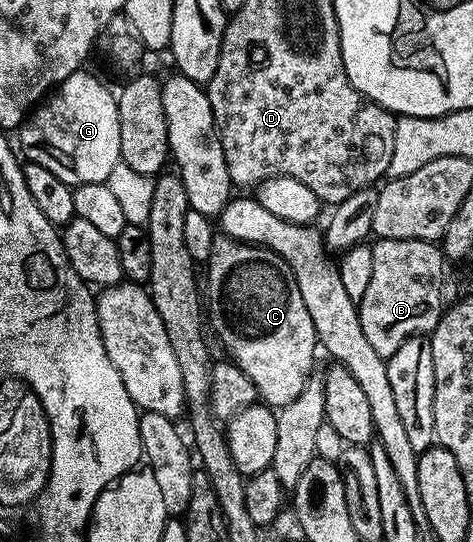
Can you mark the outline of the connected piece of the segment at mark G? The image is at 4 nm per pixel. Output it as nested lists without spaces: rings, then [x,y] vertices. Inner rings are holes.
[[[80,71],[69,75],[59,86],[28,116],[18,130],[18,148],[23,148],[22,156],[27,161],[41,163],[41,167],[53,171],[57,179],[72,187],[85,183],[104,183],[113,171],[113,167],[121,164],[121,119],[119,103],[114,92],[107,90],[103,81],[98,81],[88,71]]]

